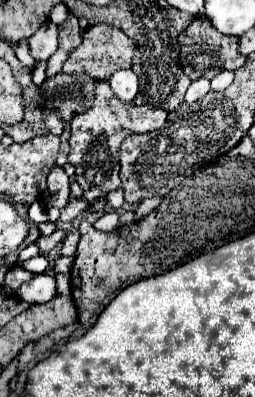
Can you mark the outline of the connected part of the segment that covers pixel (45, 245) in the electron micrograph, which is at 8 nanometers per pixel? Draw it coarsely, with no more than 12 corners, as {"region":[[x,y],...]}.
{"region":[[56,230],[52,236],[40,236],[40,252],[50,252],[66,230]]}

